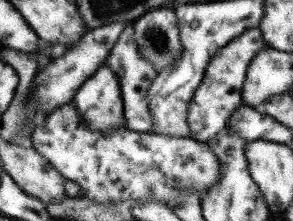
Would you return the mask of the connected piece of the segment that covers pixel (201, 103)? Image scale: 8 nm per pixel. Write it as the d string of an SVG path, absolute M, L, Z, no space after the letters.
M254 27L248 28L242 34L234 37L228 45L220 47L220 50L216 51L216 55L212 55L212 59L208 61L208 67L204 71L204 79L200 81L200 86L194 91L192 102L188 103L186 120L188 120L190 132L192 132L192 139L207 142L226 128L234 110L238 110L243 105L241 90L248 72L248 65L258 55L258 51L266 46L269 45L264 40L262 30Z

